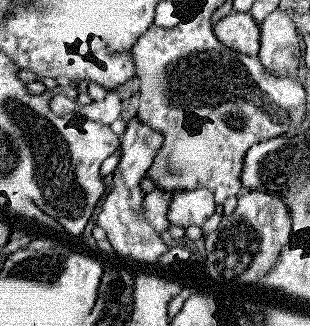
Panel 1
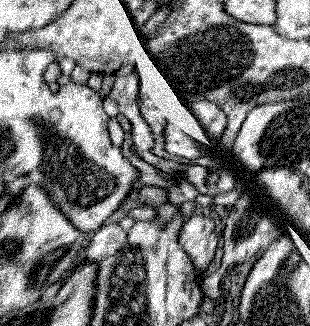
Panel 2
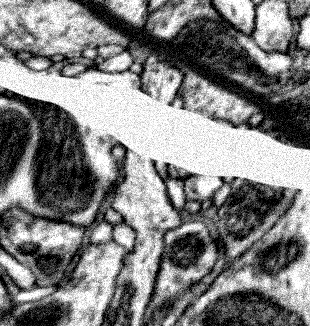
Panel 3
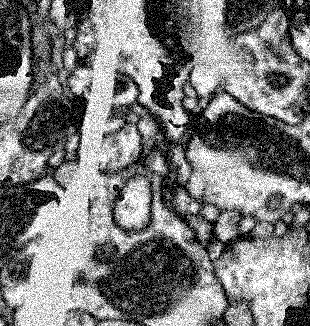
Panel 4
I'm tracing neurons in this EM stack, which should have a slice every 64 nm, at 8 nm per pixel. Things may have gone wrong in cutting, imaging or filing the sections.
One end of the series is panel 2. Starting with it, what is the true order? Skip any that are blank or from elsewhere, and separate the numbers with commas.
2, 4, 1, 3

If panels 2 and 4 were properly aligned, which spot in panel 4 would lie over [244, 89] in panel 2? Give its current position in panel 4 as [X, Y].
[100, 256]

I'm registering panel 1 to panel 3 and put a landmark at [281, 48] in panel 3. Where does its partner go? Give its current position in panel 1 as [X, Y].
[285, 69]

